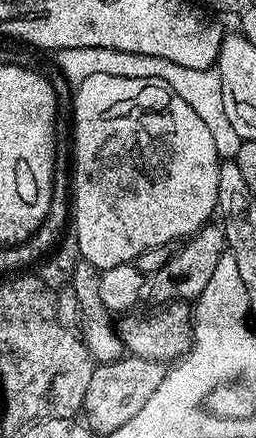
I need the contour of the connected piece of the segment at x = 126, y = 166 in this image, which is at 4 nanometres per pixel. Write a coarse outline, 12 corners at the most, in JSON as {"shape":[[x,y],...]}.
{"shape":[[160,79],[73,91],[73,231],[101,273],[216,214],[209,125]]}

